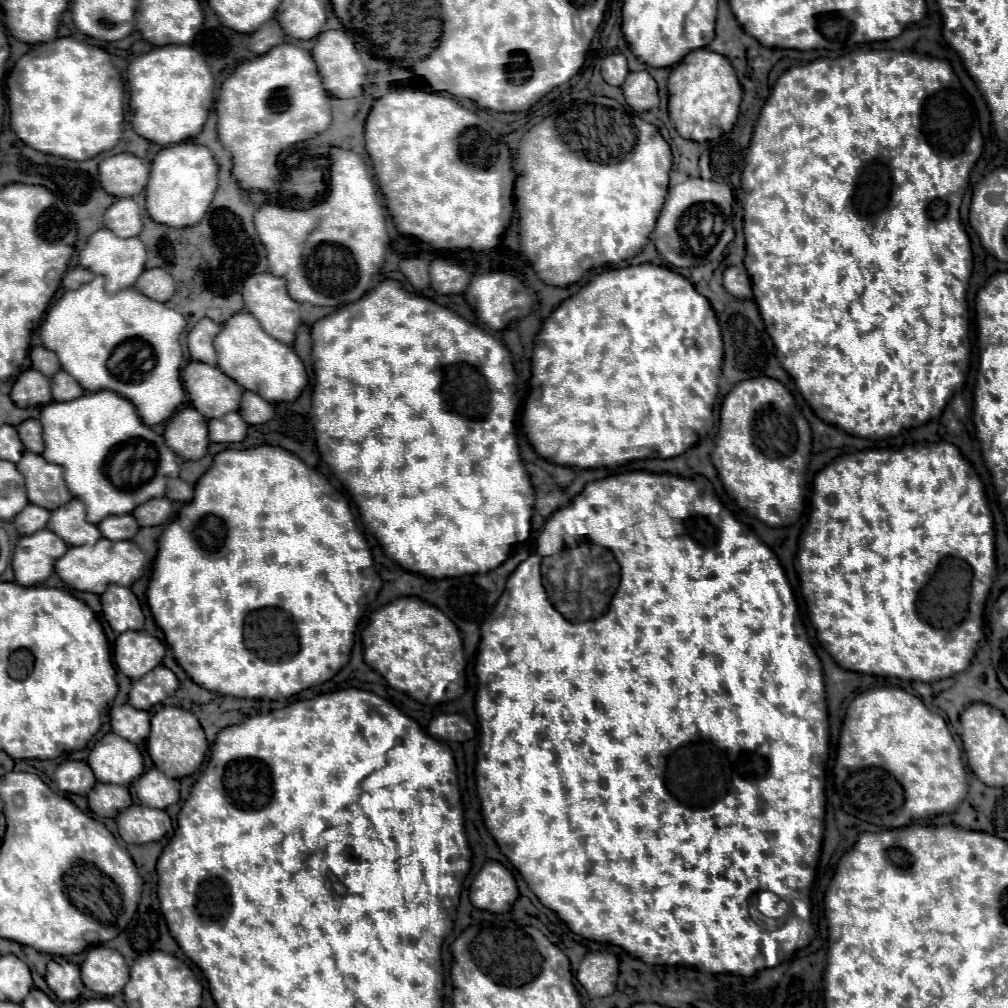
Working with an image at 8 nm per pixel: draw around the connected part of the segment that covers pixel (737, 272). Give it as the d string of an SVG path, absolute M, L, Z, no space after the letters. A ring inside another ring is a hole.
M726 267L724 271L724 287L728 293L732 293L738 299L748 299L752 297L752 287L750 287L750 277L744 267Z

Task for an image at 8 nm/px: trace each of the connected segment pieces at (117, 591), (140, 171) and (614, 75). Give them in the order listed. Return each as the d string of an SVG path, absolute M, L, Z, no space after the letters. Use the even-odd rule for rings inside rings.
M108 585L102 595L102 611L104 619L116 633L124 633L128 629L140 631L144 627L144 615L136 595L128 587Z
M130 153L106 157L100 163L100 185L114 197L134 197L148 183L148 165Z
M610 53L602 61L602 77L608 85L620 87L624 83L626 75L628 75L628 65L626 65L626 57L622 53Z

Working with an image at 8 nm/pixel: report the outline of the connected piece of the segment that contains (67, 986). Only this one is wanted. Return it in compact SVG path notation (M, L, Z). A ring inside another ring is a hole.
M50 959L44 979L60 1001L74 1001L84 989L80 969L64 959Z

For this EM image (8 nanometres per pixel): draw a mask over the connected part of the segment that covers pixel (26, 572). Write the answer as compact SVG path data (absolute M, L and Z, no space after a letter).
M40 529L34 535L20 537L12 559L16 583L20 585L44 583L52 575L56 559L60 559L66 551L68 545L48 529Z

